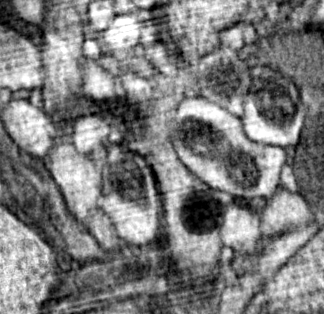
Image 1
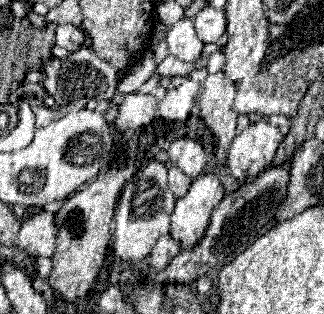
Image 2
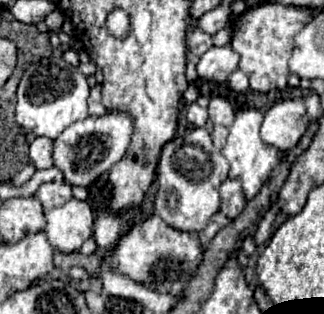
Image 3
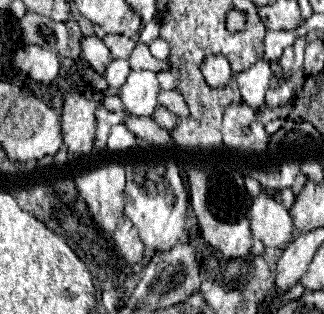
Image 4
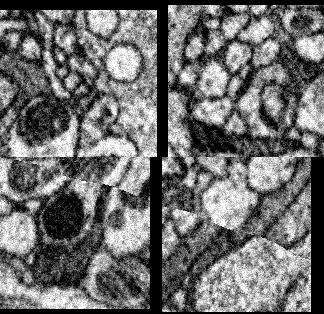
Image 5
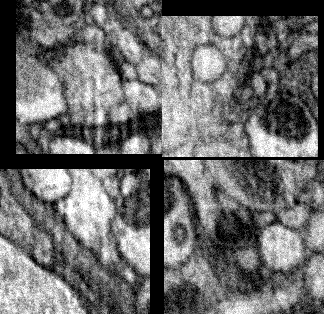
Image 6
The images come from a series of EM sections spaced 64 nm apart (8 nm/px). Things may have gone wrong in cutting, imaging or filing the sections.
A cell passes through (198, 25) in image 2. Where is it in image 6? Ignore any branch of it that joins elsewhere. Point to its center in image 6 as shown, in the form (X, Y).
(129, 45)

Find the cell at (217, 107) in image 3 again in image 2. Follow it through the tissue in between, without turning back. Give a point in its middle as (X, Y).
(187, 155)

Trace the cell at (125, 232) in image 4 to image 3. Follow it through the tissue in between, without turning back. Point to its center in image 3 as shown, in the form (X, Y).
(231, 201)

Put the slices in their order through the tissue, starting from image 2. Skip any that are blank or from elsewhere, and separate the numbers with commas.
2, 1, 4, 5, 6, 3

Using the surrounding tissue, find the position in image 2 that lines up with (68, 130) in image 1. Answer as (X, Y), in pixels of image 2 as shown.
(210, 151)

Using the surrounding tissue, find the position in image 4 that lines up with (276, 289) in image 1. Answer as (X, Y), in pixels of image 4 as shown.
(310, 281)

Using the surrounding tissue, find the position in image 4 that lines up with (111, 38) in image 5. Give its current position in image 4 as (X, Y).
(227, 40)

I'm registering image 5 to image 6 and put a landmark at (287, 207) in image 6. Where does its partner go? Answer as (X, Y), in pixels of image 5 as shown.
(6, 193)

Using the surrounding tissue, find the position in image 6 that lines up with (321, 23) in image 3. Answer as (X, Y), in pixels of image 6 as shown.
(29, 65)

